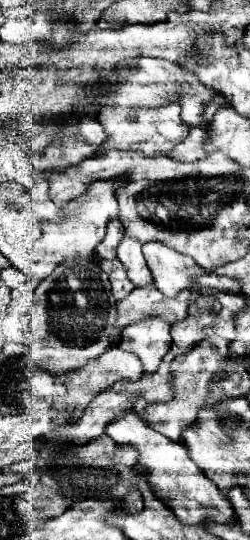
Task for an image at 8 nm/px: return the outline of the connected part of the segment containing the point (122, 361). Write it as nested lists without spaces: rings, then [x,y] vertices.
[[[118,344],[116,346],[110,346],[102,356],[98,358],[92,358],[88,360],[86,366],[78,368],[78,370],[70,370],[70,372],[64,372],[60,374],[60,382],[64,382],[68,386],[68,398],[64,398],[62,402],[58,402],[58,406],[64,406],[68,408],[68,414],[70,414],[70,420],[78,420],[82,410],[90,404],[90,400],[96,396],[96,392],[100,390],[106,390],[110,388],[114,382],[118,380],[138,380],[142,376],[142,368],[140,368],[140,360],[136,356],[132,356],[130,352],[124,352]]]

